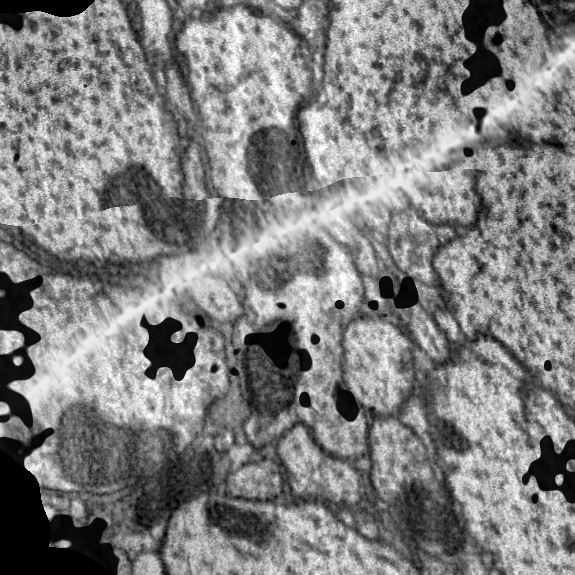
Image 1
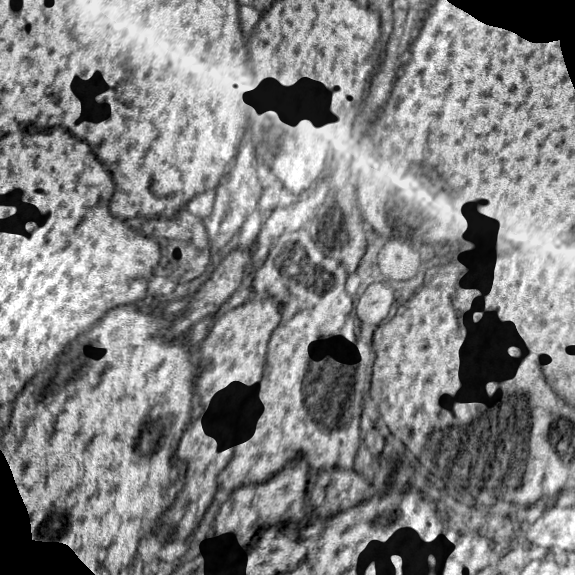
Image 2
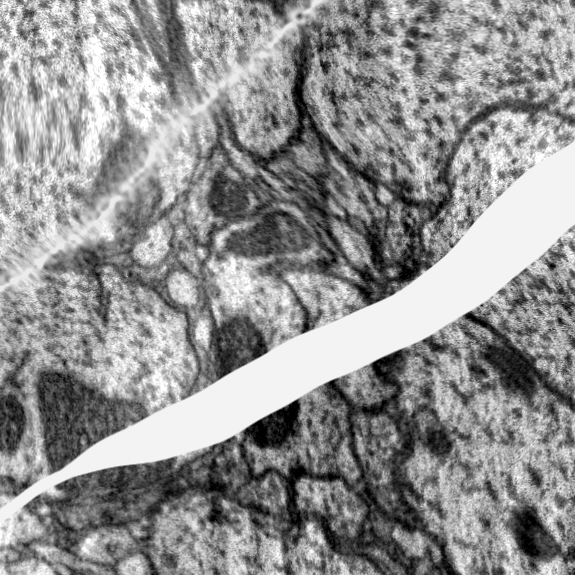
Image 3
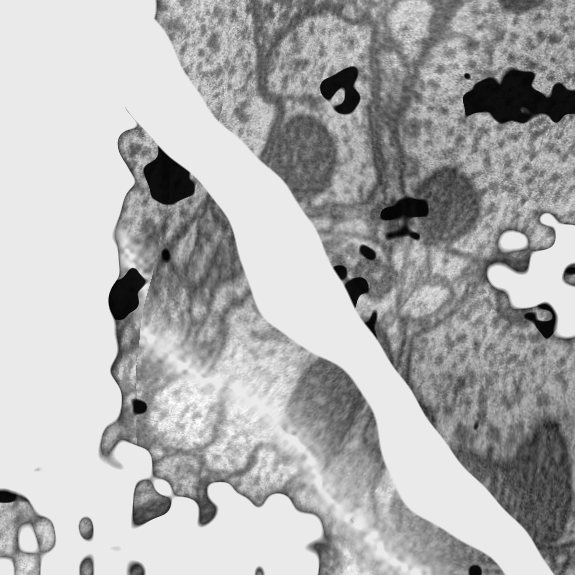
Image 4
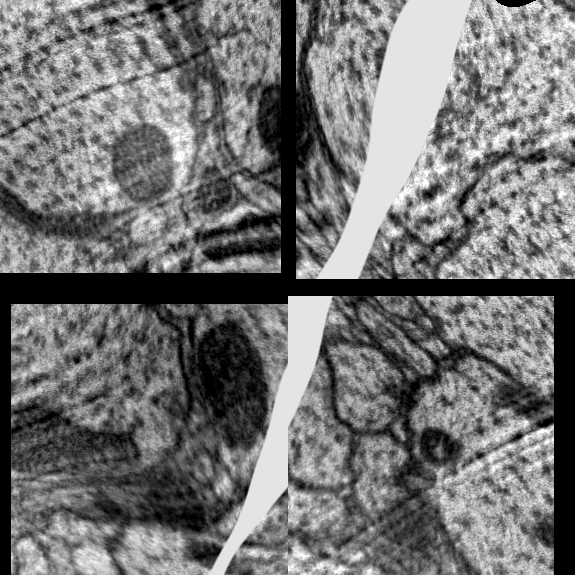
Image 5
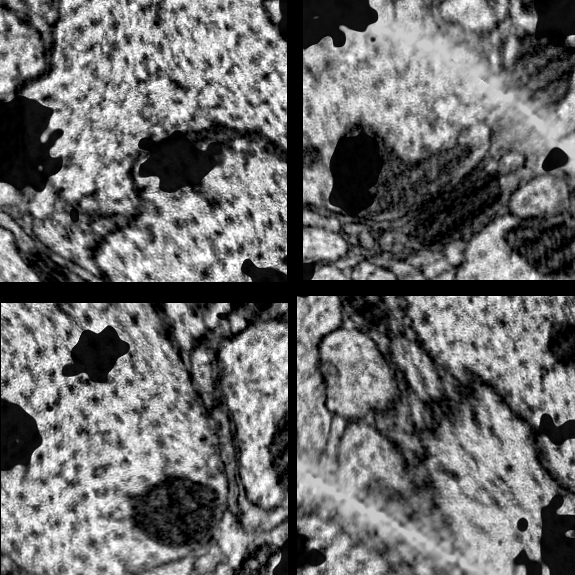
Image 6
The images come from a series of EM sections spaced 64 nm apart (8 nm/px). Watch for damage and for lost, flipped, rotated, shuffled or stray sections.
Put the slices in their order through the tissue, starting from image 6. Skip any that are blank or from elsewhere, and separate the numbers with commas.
6, 4, 1, 5, 2, 3

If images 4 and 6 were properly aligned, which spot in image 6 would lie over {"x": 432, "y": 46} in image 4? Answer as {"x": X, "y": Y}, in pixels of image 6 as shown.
{"x": 172, "y": 348}

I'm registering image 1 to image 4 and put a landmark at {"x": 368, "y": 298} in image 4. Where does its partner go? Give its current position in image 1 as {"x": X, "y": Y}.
{"x": 275, "y": 291}

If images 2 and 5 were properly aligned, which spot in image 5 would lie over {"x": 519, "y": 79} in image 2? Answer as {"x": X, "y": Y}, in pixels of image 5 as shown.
{"x": 32, "y": 37}

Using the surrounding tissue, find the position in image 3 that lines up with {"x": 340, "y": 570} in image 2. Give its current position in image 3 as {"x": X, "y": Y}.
{"x": 267, "y": 569}

